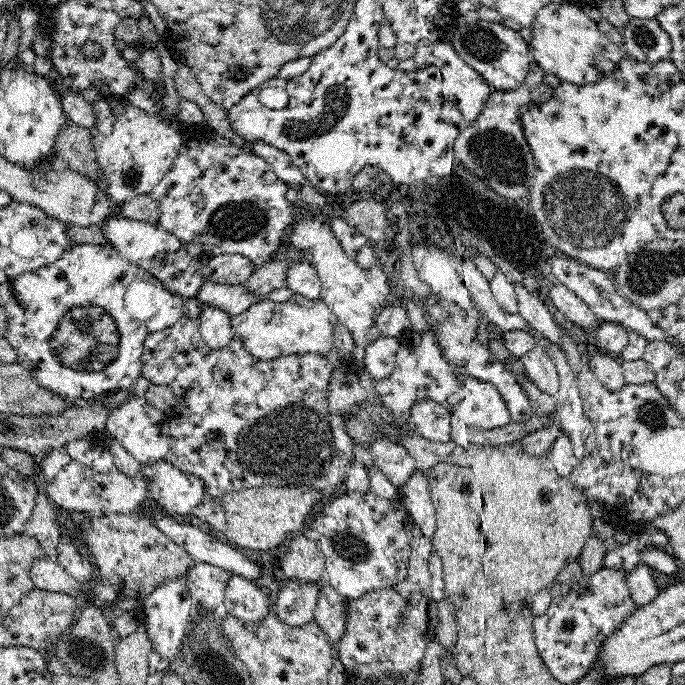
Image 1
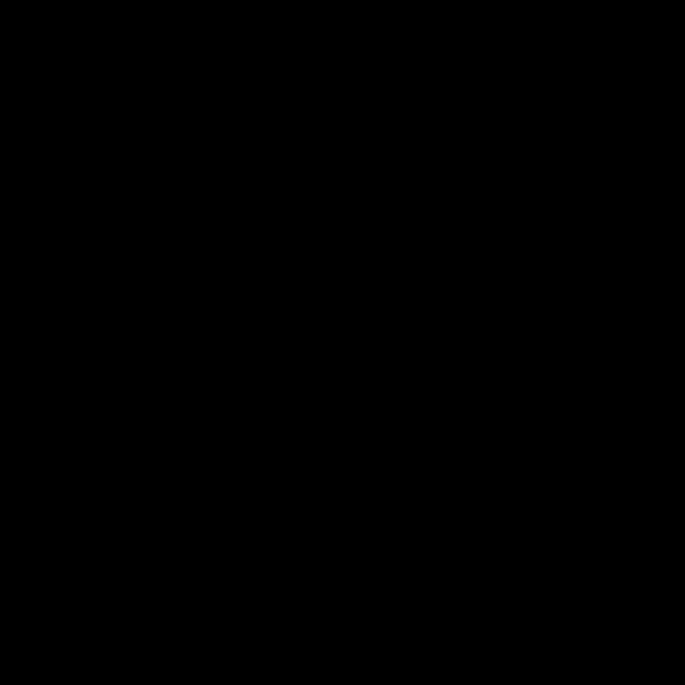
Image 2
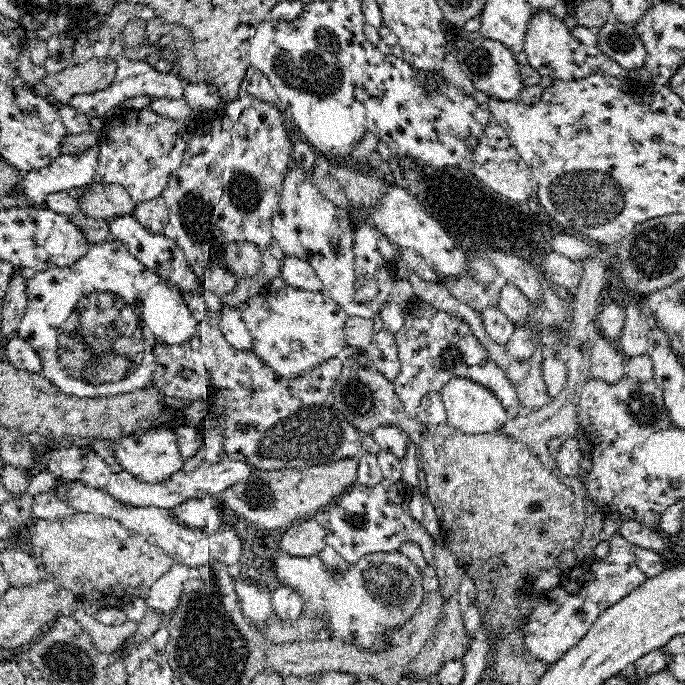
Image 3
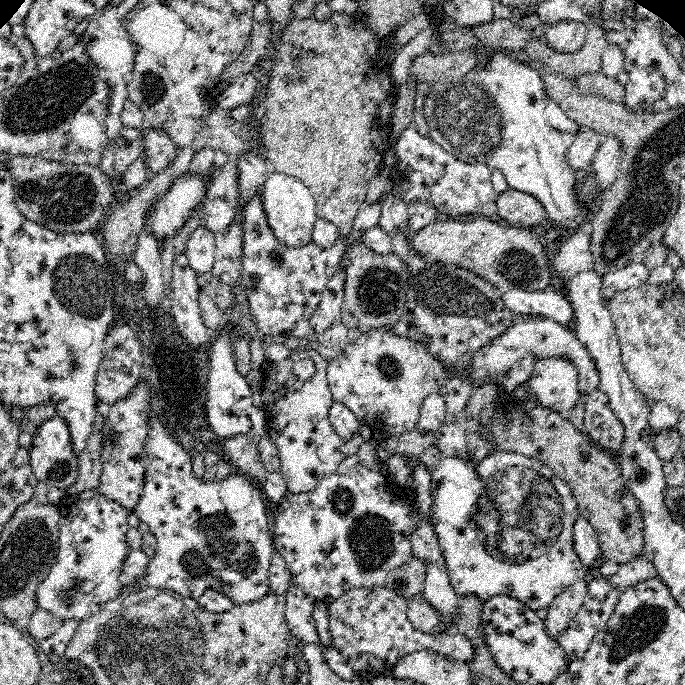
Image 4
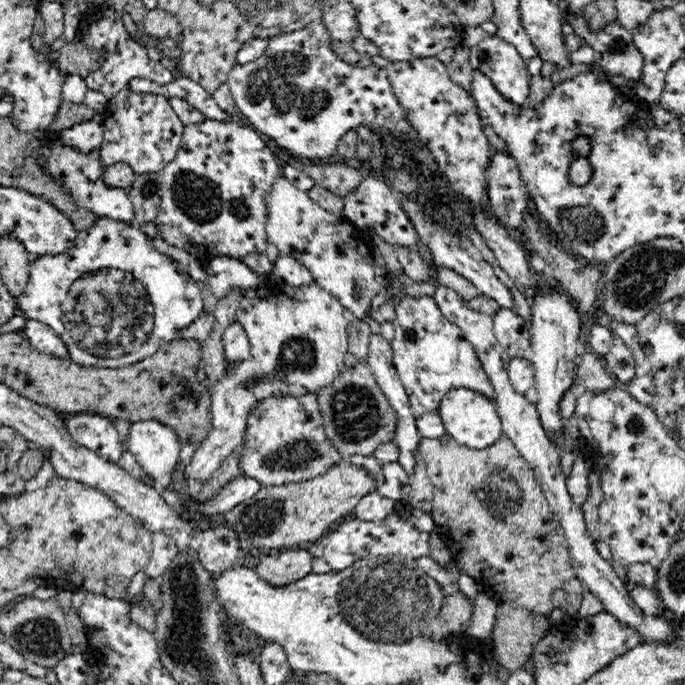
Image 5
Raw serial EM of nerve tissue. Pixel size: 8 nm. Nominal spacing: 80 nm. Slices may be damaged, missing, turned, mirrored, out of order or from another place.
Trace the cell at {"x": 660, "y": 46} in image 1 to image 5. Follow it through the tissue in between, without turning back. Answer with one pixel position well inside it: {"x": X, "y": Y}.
{"x": 615, "y": 50}

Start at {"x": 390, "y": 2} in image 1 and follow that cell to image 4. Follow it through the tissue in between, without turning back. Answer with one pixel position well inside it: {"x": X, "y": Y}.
{"x": 93, "y": 546}

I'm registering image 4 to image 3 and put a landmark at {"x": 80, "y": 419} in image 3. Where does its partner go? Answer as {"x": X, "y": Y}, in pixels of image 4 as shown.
{"x": 575, "y": 458}

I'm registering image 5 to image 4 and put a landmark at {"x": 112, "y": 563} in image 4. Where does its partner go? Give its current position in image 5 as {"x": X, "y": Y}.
{"x": 372, "y": 13}

